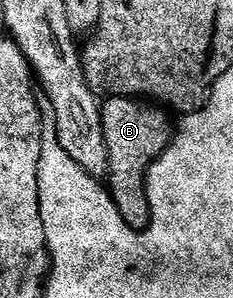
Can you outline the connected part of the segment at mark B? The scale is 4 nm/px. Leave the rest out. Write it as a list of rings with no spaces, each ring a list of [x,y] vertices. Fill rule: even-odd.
[[[108,97],[102,102],[103,126],[105,127],[105,147],[109,147],[109,192],[115,206],[121,211],[125,223],[131,229],[147,231],[152,228],[151,194],[147,187],[147,172],[156,159],[165,152],[173,136],[173,121],[166,117],[168,114],[162,108],[134,97]]]

